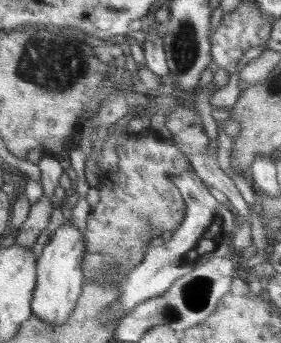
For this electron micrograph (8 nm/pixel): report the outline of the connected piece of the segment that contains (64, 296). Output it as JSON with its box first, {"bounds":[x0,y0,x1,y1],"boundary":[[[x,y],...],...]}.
{"bounds":[30,219,86,325],"boundary":[[[70,219],[54,231],[41,256],[37,258],[37,283],[30,305],[32,315],[37,315],[47,325],[63,325],[75,309],[82,293],[86,281],[82,270],[86,252],[83,237],[85,237],[85,233],[81,233],[73,219]]]}

